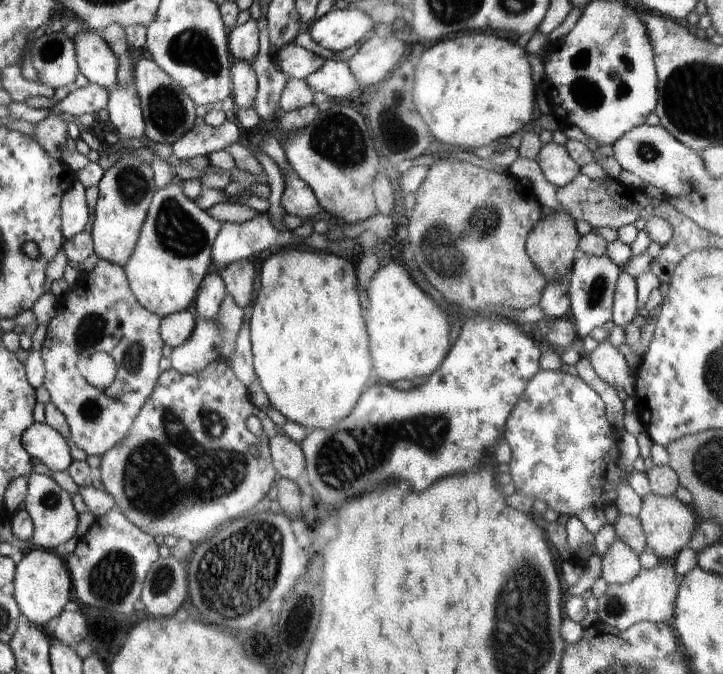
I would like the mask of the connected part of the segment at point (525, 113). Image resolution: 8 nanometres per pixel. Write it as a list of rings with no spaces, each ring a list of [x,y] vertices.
[[[492,34],[442,39],[418,56],[413,101],[432,139],[475,150],[526,129],[533,120],[535,87],[527,49]]]

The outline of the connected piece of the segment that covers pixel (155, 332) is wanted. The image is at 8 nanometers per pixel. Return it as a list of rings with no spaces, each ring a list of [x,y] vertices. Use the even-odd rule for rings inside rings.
[[[100,259],[97,263],[97,266],[91,272],[82,272],[80,280],[74,288],[70,288],[69,291],[66,291],[63,296],[57,298],[56,303],[56,314],[52,317],[52,320],[47,326],[47,332],[45,335],[44,346],[42,348],[41,357],[45,366],[45,381],[44,386],[48,389],[50,393],[50,401],[54,403],[56,408],[60,409],[60,412],[64,413],[66,417],[68,428],[69,428],[69,439],[82,450],[86,452],[87,456],[102,456],[107,450],[114,448],[116,444],[120,443],[121,440],[128,434],[132,423],[142,407],[146,402],[146,399],[150,394],[152,394],[153,388],[155,387],[156,381],[162,372],[160,370],[160,358],[162,358],[162,347],[164,346],[164,341],[159,333],[159,326],[161,325],[161,318],[152,314],[148,309],[145,309],[134,296],[134,293],[129,287],[129,282],[125,273],[124,268],[121,266],[112,264],[111,262]],[[94,352],[105,352],[112,356],[115,360],[117,375],[116,380],[108,387],[106,390],[98,390],[93,386],[90,386],[84,380],[84,374],[86,374],[86,366],[90,364],[90,356]]]

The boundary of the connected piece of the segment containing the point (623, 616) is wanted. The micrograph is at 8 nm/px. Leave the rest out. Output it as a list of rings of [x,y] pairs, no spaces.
[[[660,561],[656,568],[640,569],[640,572],[628,583],[609,585],[598,601],[597,615],[602,623],[625,631],[636,623],[672,623],[675,600],[680,578],[677,577],[674,561]]]

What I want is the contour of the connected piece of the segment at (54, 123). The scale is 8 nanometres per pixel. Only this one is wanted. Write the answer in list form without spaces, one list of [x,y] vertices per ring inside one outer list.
[[[50,113],[44,120],[36,123],[33,139],[51,156],[62,161],[60,147],[66,146],[70,113]]]

